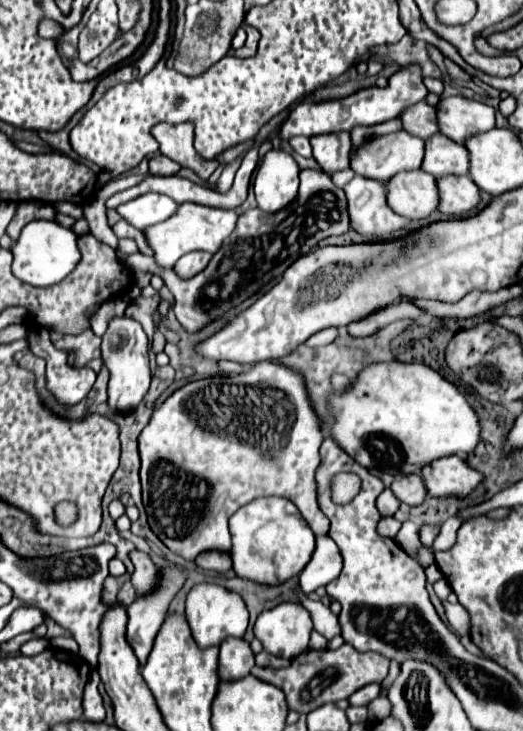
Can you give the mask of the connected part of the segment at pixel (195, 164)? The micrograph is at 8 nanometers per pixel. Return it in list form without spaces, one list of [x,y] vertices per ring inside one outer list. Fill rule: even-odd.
[[[159,123],[153,127],[153,136],[159,143],[160,152],[181,167],[193,169],[201,179],[207,179],[217,167],[219,161],[207,161],[197,155],[193,149],[194,127],[192,123],[182,123],[167,127]]]

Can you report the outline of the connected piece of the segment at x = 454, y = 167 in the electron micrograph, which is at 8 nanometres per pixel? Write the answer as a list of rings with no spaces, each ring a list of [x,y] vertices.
[[[433,135],[425,141],[423,171],[441,179],[445,175],[469,175],[469,151],[445,135]]]

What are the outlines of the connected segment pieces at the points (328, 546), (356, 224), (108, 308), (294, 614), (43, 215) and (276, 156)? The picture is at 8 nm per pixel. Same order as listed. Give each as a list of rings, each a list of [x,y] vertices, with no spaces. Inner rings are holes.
[[[319,535],[313,557],[303,569],[303,591],[313,593],[315,589],[327,585],[341,573],[341,567],[343,561],[335,541],[329,535]]]
[[[355,175],[345,187],[345,195],[347,195],[351,229],[357,231],[359,235],[365,235],[365,237],[369,237],[371,241],[377,241],[377,243],[381,243],[381,241],[389,243],[393,239],[403,239],[405,235],[409,235],[411,219],[405,219],[405,217],[397,215],[395,211],[391,211],[391,207],[387,205],[387,185],[385,183]]]
[[[119,299],[119,301],[107,301],[103,303],[91,317],[91,327],[93,327],[93,333],[95,335],[103,335],[109,327],[109,321],[115,317],[115,315],[125,315],[125,309],[127,309],[127,301]]]
[[[281,603],[269,611],[263,611],[255,621],[255,637],[263,643],[263,649],[285,659],[293,659],[297,653],[309,649],[311,629],[311,615],[301,603]]]
[[[25,201],[25,203],[19,203],[17,207],[17,213],[15,217],[11,219],[9,227],[7,227],[7,235],[15,241],[17,235],[21,233],[21,229],[31,223],[33,219],[49,219],[49,221],[55,221],[55,209],[53,205],[49,203],[37,203],[37,201]]]
[[[271,149],[255,175],[257,207],[265,213],[277,213],[297,197],[299,167],[295,159],[285,151]]]

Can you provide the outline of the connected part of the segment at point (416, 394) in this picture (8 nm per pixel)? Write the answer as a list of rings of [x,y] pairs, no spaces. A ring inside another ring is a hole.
[[[375,363],[359,373],[359,379],[343,393],[331,397],[331,407],[335,419],[329,423],[329,433],[357,463],[367,469],[377,469],[391,475],[419,473],[433,459],[461,455],[467,457],[475,451],[481,441],[481,421],[479,413],[469,405],[465,395],[445,381],[437,371],[423,363]]]

